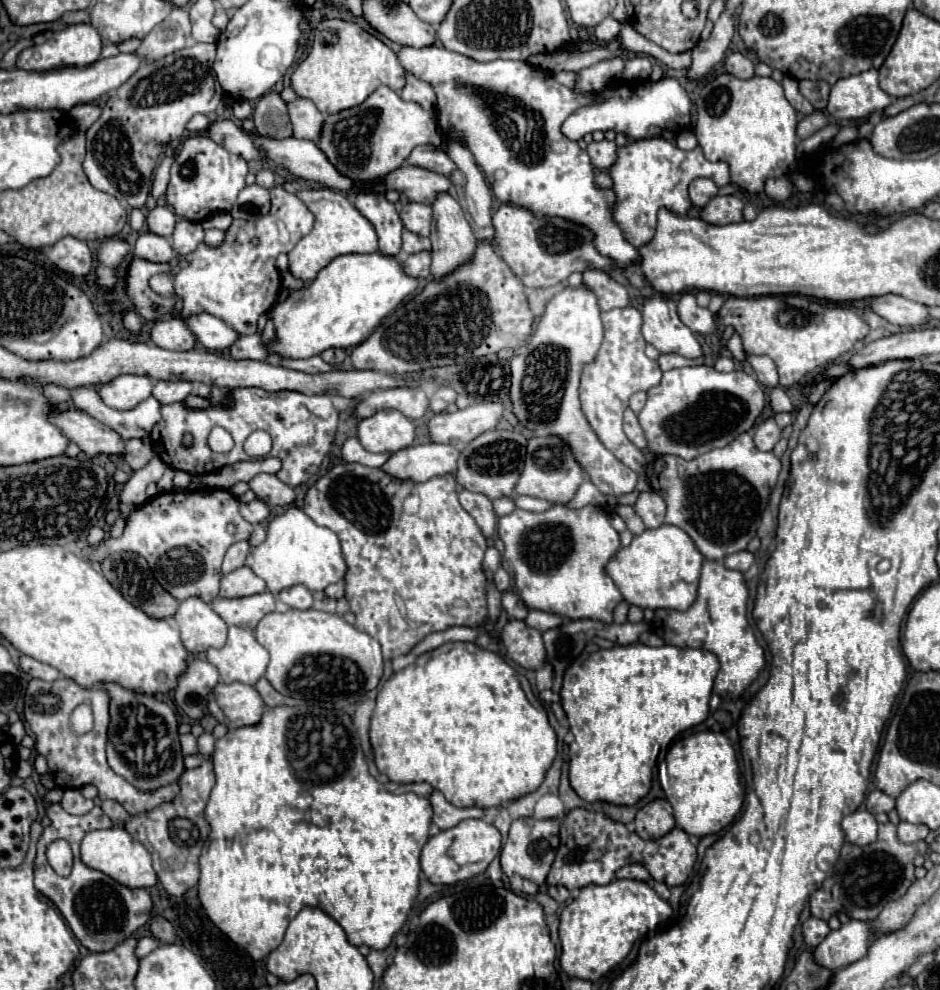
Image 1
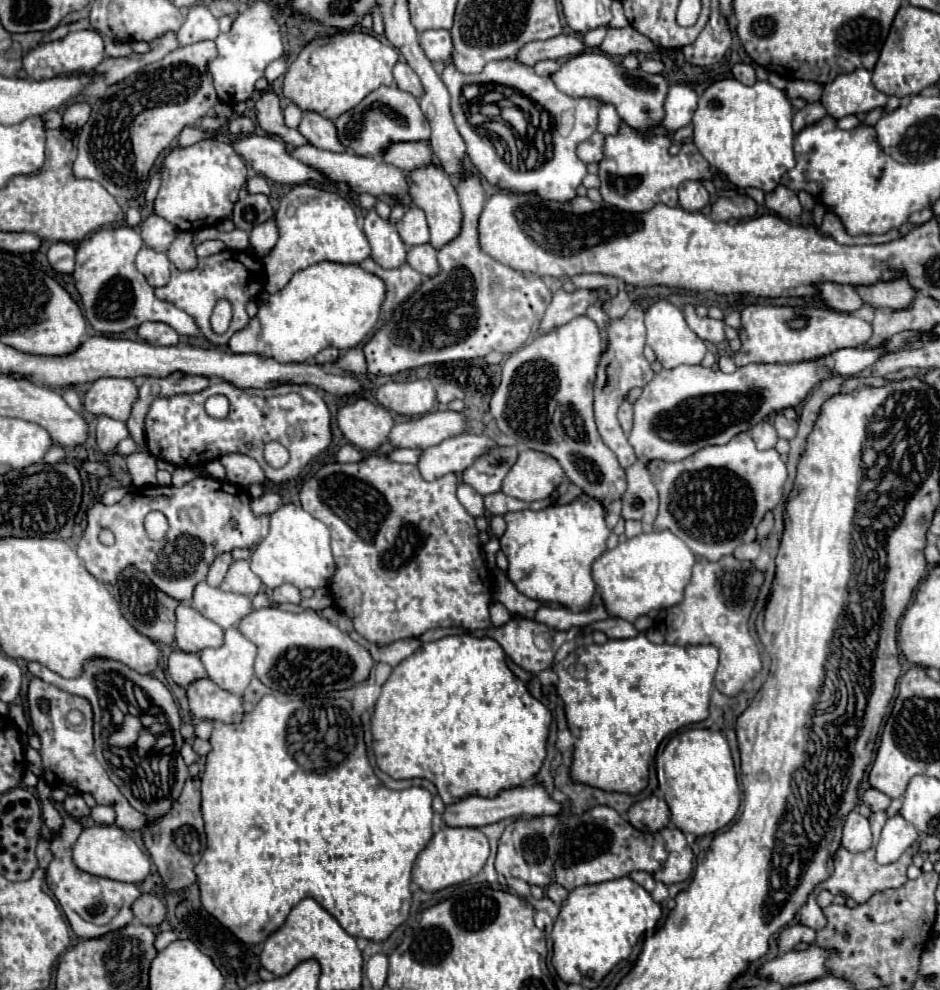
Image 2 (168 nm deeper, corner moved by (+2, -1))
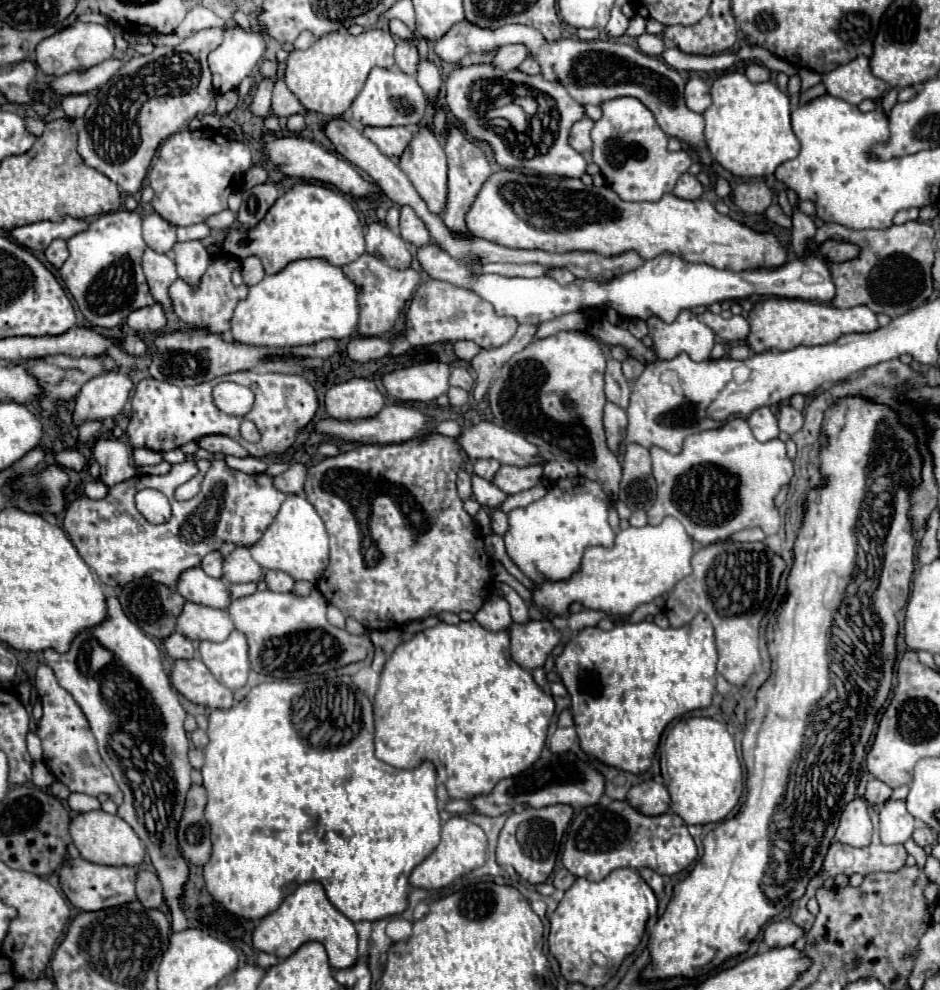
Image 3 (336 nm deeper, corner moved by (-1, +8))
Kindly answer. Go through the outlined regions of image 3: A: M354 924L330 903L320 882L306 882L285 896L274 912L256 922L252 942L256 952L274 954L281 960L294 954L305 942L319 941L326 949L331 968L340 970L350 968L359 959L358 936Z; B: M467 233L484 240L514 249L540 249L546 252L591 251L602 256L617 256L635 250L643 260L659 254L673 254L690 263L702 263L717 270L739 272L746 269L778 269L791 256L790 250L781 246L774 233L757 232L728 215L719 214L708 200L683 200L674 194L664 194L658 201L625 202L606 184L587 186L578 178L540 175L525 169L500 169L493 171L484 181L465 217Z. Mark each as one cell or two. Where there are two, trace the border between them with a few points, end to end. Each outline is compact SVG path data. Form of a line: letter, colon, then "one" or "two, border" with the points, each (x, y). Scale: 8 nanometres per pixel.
A: one
B: one

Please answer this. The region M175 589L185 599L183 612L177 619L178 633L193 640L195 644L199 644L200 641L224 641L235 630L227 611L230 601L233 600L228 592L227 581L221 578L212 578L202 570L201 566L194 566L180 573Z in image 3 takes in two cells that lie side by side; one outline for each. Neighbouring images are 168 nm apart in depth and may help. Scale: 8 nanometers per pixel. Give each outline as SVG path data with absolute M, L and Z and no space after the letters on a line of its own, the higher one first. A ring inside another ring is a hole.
M201 566L188 568L180 573L175 589L185 601L210 608L228 609L233 600L228 592L227 581L208 576Z
M188 601L184 603L176 628L178 633L195 644L200 641L224 641L235 630L227 609L210 608Z

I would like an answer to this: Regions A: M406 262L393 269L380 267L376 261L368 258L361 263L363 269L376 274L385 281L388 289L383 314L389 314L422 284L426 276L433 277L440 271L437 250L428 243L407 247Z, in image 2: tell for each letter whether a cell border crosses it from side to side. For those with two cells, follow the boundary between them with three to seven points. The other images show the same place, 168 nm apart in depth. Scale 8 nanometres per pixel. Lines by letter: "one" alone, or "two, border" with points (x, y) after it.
A: two, border (405, 262), (408, 262), (424, 277)

